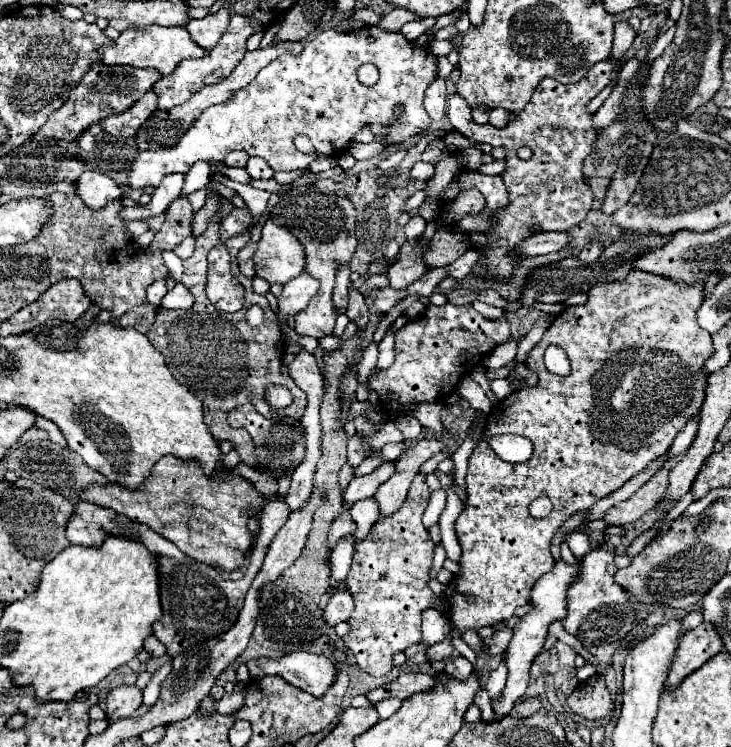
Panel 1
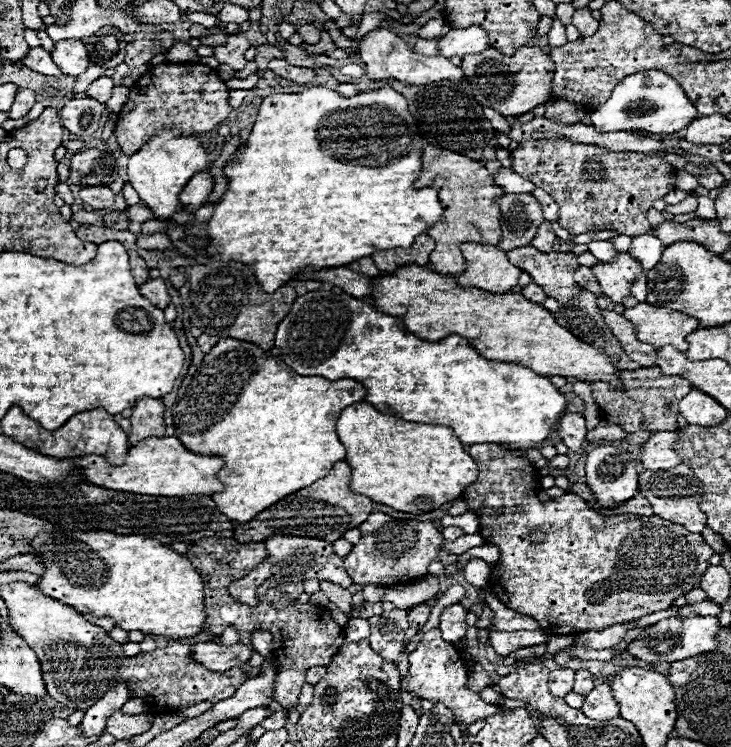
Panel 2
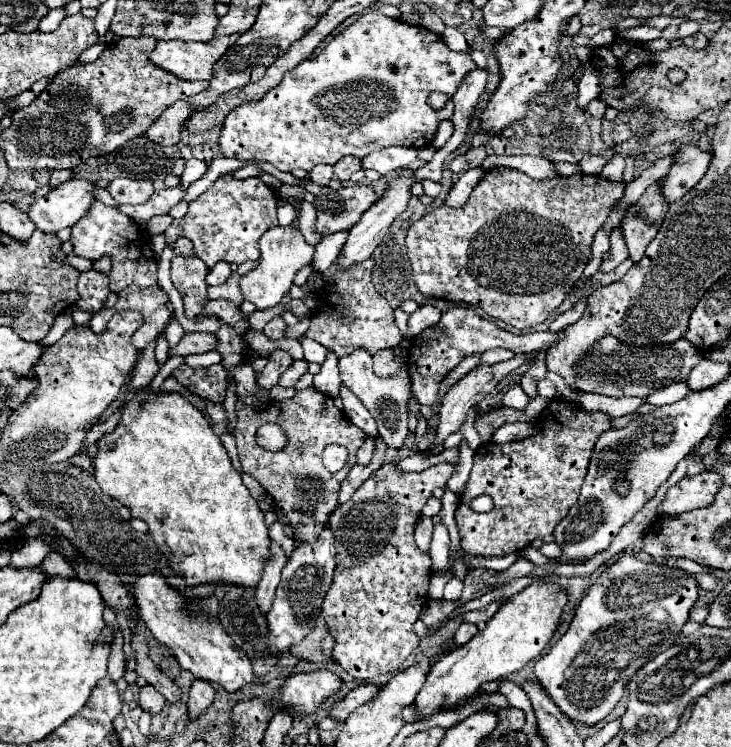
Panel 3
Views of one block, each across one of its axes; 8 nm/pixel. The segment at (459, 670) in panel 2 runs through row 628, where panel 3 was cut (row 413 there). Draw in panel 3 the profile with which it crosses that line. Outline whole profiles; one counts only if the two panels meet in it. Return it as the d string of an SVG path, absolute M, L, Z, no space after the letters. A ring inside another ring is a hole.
M450 308L448 312L442 314L440 322L436 326L426 328L424 332L420 332L414 338L414 344L410 346L406 364L408 364L408 372L410 372L410 380L412 380L412 392L416 396L416 400L420 404L428 404L434 408L432 418L428 418L428 430L434 434L436 426L438 426L438 408L440 408L440 382L446 378L446 374L450 370L454 370L458 366L458 362L468 356L468 354L476 354L476 352L486 352L492 348L508 348L512 352L542 352L542 350L550 350L560 338L560 332L530 332L524 336L516 336L510 334L506 330L500 330L494 322L480 318L476 310L472 308Z

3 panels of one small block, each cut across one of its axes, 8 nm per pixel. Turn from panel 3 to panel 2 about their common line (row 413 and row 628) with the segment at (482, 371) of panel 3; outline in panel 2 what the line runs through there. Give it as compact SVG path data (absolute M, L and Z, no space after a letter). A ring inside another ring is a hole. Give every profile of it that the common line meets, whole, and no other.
M452 604L452 606L442 610L442 614L440 614L440 630L442 630L442 638L446 642L454 644L460 638L464 638L466 628L468 628L466 614L468 614L468 610L462 604Z

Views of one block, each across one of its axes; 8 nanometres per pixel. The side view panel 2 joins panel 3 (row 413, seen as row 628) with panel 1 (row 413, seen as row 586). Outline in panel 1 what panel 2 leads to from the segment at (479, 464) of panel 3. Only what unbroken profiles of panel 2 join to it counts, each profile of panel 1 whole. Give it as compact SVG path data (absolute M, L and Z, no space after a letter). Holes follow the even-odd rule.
M632 270L620 282L598 284L588 290L586 304L564 308L562 314L552 320L540 344L530 352L526 366L538 372L538 388L522 388L522 392L512 392L502 402L494 404L486 420L486 438L518 434L532 442L534 452L524 464L508 464L500 460L486 442L480 442L470 456L466 474L468 498L454 524L462 548L462 558L458 562L462 576L456 576L452 584L448 584L444 598L450 606L452 624L462 632L462 640L476 654L484 652L482 638L476 630L514 616L516 608L528 604L534 582L554 566L550 554L554 532L572 514L590 508L594 502L640 474L654 458L670 448L684 424L700 412L708 378L702 372L702 366L708 356L714 354L712 336L696 324L696 310L702 300L702 280L690 286L682 280L668 280L666 276L642 270ZM550 344L560 346L568 354L572 364L570 376L562 378L546 370L544 350ZM540 496L550 498L552 512L548 518L536 520L528 514L528 504Z

